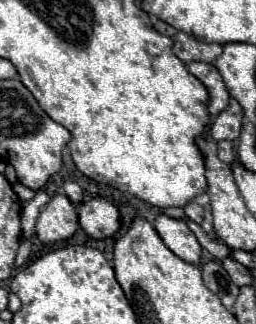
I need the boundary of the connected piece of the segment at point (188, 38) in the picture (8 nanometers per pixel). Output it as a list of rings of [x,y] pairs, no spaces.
[[[179,31],[173,37],[173,53],[183,61],[183,63],[193,63],[193,61],[203,61],[203,63],[213,63],[221,53],[223,47],[217,43],[205,43],[195,39],[189,33]]]

